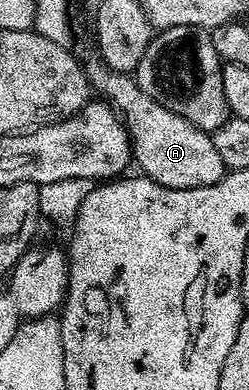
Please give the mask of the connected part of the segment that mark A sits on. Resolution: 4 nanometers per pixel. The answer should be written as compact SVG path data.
M99 57L86 62L84 69L90 88L96 94L98 91L101 94L98 96L120 114L129 134L132 162L141 166L140 174L144 178L171 189L195 189L215 185L226 175L225 162L219 157L219 149L215 149L210 132L191 125L191 121L179 117L179 113L147 97L147 93L137 86L136 78L111 71Z

